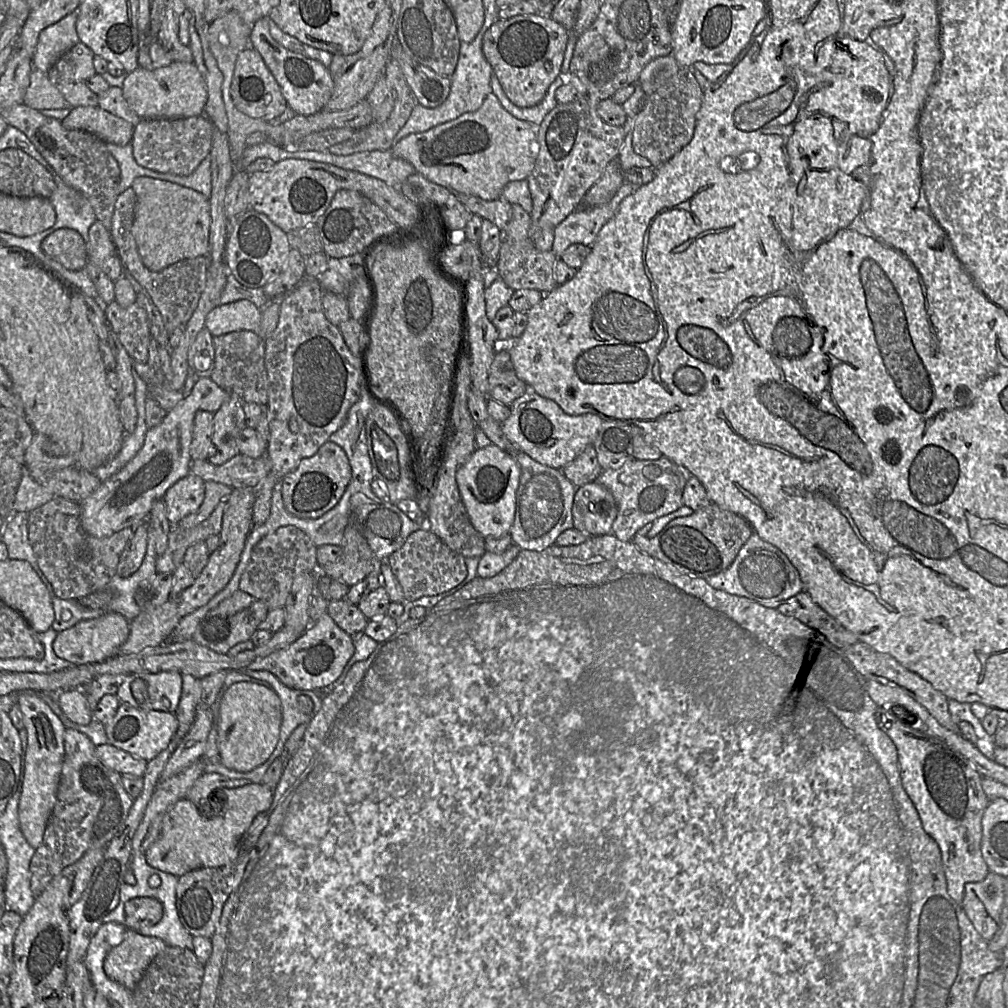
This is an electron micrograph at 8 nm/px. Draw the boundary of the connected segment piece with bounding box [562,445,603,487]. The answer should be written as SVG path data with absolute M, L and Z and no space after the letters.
M587 446L577 457L562 468L563 475L576 487L595 481L602 473L596 451Z

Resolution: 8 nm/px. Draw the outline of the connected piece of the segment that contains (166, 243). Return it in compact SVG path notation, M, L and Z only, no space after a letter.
M140 176L131 184L136 194L132 234L143 264L153 272L186 258L208 256L210 206L207 197L182 185Z

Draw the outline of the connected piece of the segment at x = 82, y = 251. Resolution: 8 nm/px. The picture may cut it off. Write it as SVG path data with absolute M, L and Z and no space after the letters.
M60 228L41 243L43 252L73 271L86 268L87 249L83 237L74 229Z

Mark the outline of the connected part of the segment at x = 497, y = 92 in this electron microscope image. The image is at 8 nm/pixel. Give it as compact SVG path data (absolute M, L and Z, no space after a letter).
M563 73L551 83L544 99L539 104L532 107L519 107L514 105L505 95L497 77L493 74L491 78L492 93L498 98L503 108L517 119L536 125L539 125L545 116L558 105L555 99L557 88L562 84L569 83L571 83L571 74Z

